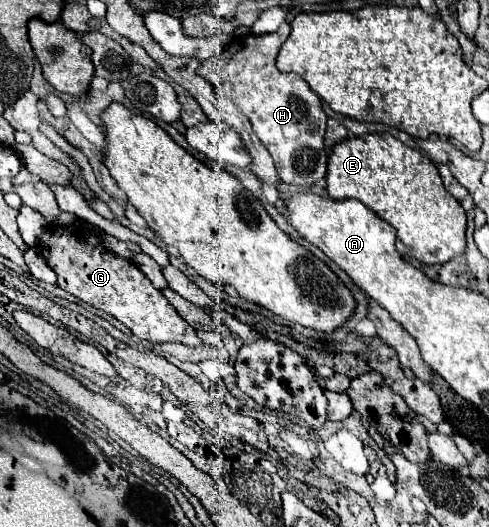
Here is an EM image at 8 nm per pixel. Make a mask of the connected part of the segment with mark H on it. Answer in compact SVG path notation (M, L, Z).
M283 23L275 33L251 33L241 39L233 39L219 55L203 63L203 67L209 65L209 71L201 67L197 73L209 77L215 83L217 95L229 99L241 113L249 117L255 135L271 153L281 181L299 187L311 187L327 173L327 153L323 141L327 115L323 113L317 93L313 93L299 75L281 73L275 67L279 47L289 37L289 31L289 23Z

